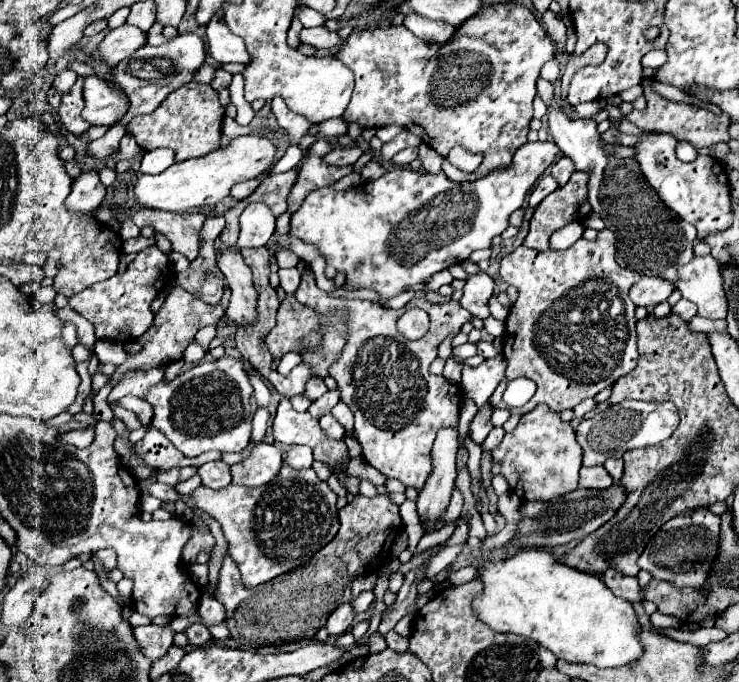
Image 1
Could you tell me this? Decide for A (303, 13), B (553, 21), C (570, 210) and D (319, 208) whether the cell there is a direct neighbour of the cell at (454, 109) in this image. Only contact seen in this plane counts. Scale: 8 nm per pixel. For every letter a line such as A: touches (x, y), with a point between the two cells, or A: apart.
A: touches (313, 27)
B: touches (548, 35)
C: apart
D: touches (485, 174)

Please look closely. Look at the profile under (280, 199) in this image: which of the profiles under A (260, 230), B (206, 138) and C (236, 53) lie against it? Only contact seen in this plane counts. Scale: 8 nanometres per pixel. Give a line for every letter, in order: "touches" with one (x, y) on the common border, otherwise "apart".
A: touches (267, 205)
B: apart
C: apart

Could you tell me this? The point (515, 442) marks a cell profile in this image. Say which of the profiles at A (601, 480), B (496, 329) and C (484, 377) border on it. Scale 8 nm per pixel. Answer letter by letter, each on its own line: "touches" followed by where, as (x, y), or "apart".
A: touches (579, 476)
B: apart
C: apart

